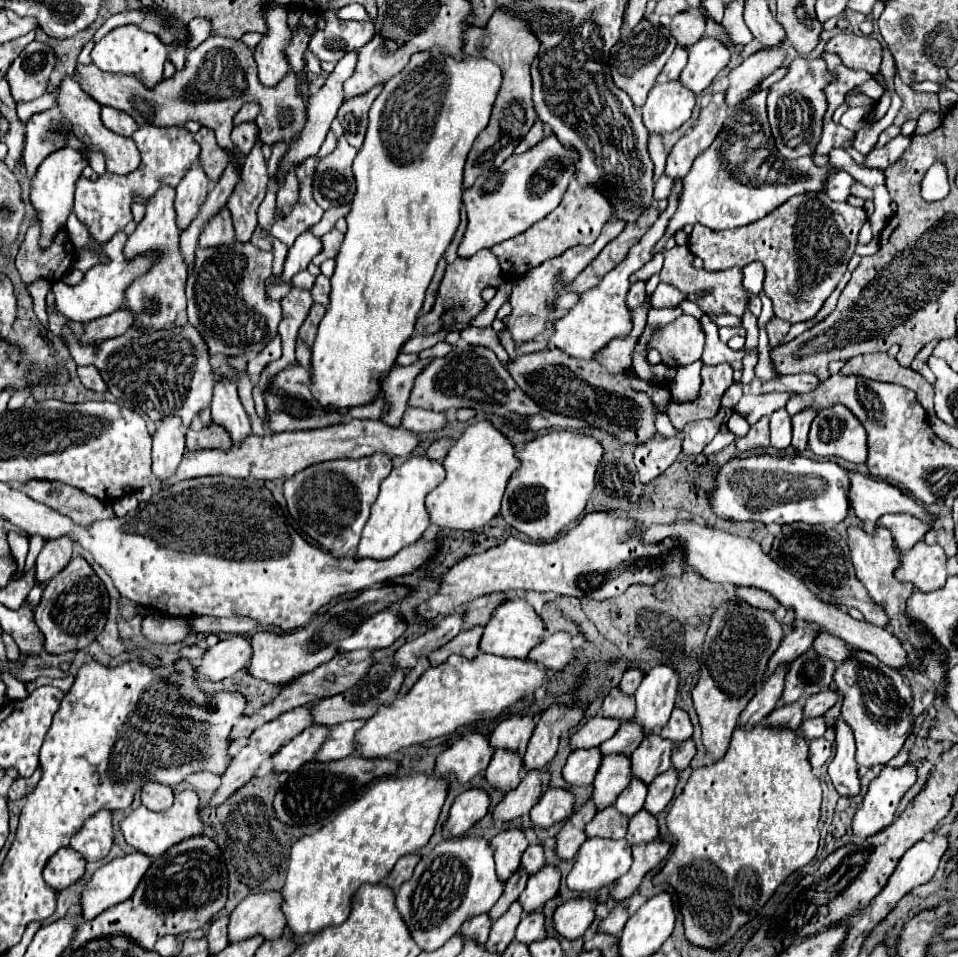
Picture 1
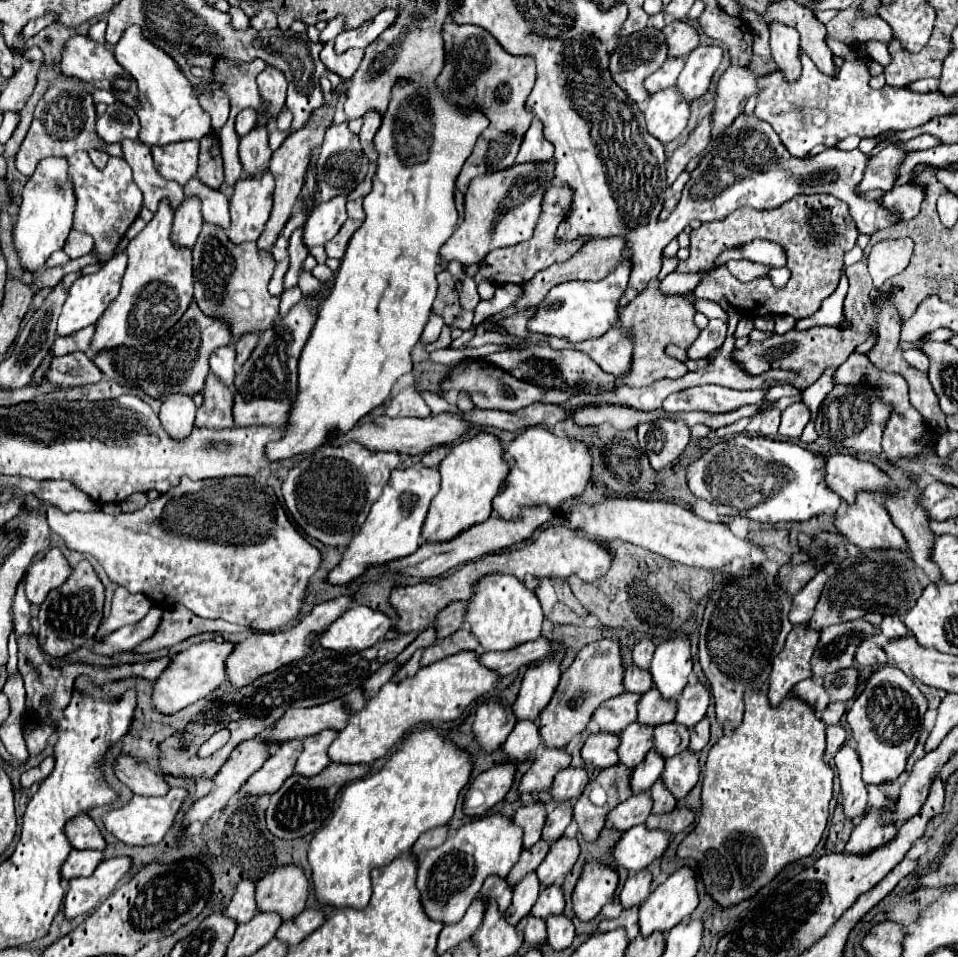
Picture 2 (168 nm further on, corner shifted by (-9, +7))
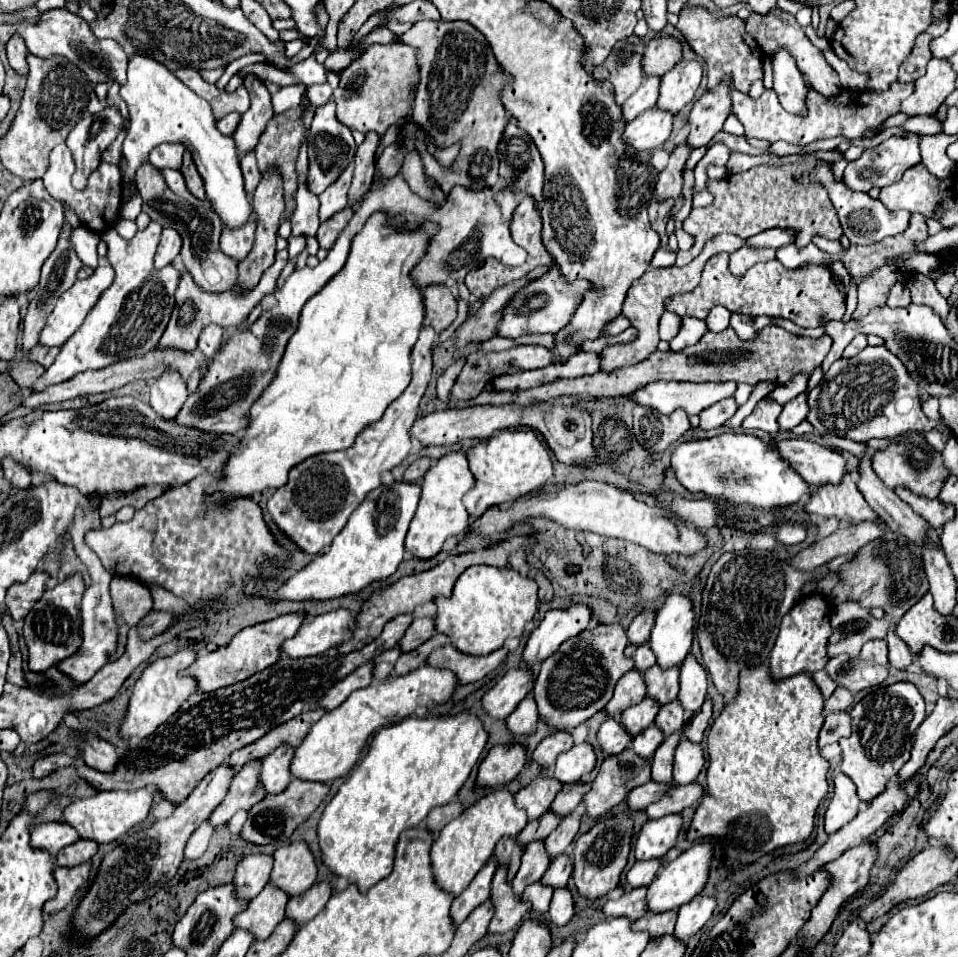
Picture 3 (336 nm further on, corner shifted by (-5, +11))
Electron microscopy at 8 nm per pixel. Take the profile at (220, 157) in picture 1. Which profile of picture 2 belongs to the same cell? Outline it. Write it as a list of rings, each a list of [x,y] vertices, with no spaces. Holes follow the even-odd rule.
[[[205,136],[199,140],[199,170],[197,176],[203,184],[207,184],[209,188],[219,190],[219,186],[223,184],[223,158],[219,154],[219,146],[215,146],[215,142]]]

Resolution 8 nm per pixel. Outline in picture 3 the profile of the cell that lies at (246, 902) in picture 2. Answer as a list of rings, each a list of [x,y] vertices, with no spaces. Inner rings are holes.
[[[255,854],[243,858],[235,868],[235,896],[239,900],[253,900],[269,882],[271,872],[271,856]]]

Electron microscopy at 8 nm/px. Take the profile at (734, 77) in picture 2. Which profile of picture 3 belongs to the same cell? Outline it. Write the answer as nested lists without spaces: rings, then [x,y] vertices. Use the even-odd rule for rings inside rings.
[[[725,76],[723,82],[707,90],[693,104],[693,110],[689,114],[691,134],[687,138],[687,144],[691,148],[705,146],[723,128],[723,122],[731,114],[731,90],[733,82],[729,76]]]

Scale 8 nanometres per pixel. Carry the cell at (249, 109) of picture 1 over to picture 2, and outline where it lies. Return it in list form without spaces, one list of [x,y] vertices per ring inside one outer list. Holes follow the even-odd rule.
[[[245,108],[237,114],[235,118],[235,130],[237,130],[237,136],[245,136],[251,128],[255,128],[255,118],[257,118],[257,112],[253,108]]]

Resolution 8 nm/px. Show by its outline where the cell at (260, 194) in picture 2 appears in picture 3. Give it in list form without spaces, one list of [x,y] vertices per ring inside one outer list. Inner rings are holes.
[[[255,214],[247,220],[247,224],[243,224],[243,226],[239,226],[239,228],[223,228],[223,234],[221,234],[221,250],[227,254],[227,256],[231,256],[231,258],[235,258],[235,260],[243,260],[247,254],[249,254],[249,250],[251,250],[251,246],[253,246],[253,238],[255,238],[255,228],[257,228],[257,224],[255,224],[257,220],[255,220]]]

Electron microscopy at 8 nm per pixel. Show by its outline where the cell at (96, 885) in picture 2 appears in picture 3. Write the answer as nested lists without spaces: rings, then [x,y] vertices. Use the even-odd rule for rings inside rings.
[[[81,864],[81,866],[75,866],[75,868],[57,868],[55,870],[55,880],[57,880],[57,886],[59,886],[59,892],[53,900],[49,900],[45,904],[45,914],[53,914],[53,912],[59,912],[63,910],[75,896],[77,896],[77,890],[83,890],[87,888],[91,882],[93,882],[95,874],[91,872],[91,864]]]

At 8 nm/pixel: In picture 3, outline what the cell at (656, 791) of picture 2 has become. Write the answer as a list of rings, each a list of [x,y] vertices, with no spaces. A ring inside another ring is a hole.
[[[673,734],[671,738],[665,738],[663,744],[659,746],[659,750],[655,752],[653,772],[651,772],[651,780],[653,782],[667,784],[669,788],[673,786],[673,774],[671,774],[671,768],[673,768],[673,752],[675,752],[675,746],[679,744],[679,740],[681,740],[681,734]]]

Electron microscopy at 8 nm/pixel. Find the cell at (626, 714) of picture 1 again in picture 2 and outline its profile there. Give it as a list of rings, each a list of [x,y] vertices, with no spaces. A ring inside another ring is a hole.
[[[629,664],[625,668],[625,690],[627,692],[635,692],[635,694],[645,694],[653,682],[651,682],[651,672],[649,670],[639,670],[639,666]]]

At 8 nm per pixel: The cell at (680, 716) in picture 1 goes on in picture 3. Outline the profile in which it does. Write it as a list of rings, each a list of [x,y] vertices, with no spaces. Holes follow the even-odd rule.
[[[689,654],[687,662],[681,666],[681,690],[679,702],[685,712],[697,712],[707,696],[707,672],[705,668]]]

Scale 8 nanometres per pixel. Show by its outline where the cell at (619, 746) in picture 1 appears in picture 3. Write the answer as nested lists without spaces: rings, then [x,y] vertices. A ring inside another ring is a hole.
[[[655,666],[653,670],[647,670],[645,684],[647,696],[659,706],[665,706],[679,694],[679,670],[659,670],[659,666]]]

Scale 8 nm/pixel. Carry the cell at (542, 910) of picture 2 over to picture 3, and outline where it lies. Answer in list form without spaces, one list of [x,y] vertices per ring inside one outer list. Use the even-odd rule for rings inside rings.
[[[561,854],[559,858],[555,858],[547,872],[543,874],[541,878],[541,884],[543,886],[549,886],[549,888],[565,888],[567,886],[567,880],[571,876],[571,870],[573,870],[573,860],[569,854]]]

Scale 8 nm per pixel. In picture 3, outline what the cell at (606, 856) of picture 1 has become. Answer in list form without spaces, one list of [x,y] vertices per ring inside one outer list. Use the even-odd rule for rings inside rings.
[[[679,814],[663,816],[659,820],[647,820],[635,838],[635,858],[639,862],[661,858],[667,850],[675,846],[679,830],[681,830]]]

